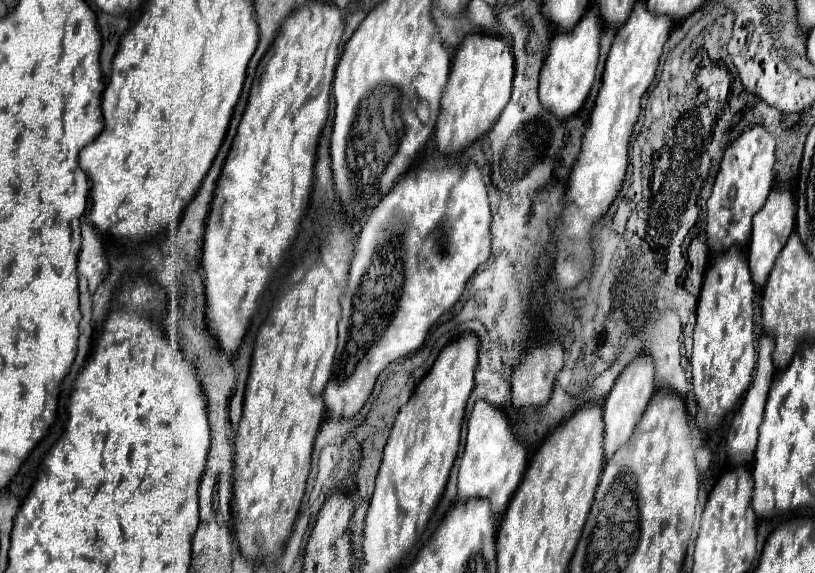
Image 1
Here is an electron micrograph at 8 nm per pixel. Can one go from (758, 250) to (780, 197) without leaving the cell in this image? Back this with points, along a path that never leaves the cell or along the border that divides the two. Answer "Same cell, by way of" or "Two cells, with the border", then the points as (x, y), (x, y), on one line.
Same cell, by way of (769, 223), (779, 212)

